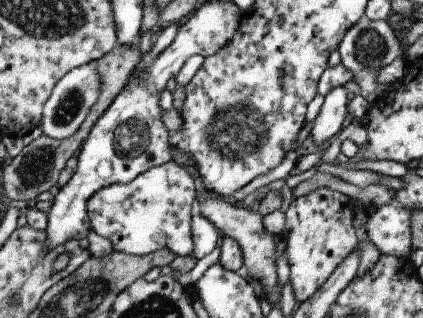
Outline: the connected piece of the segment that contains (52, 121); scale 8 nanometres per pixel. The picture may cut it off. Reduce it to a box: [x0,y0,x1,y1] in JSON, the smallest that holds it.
[39,60,100,139]

